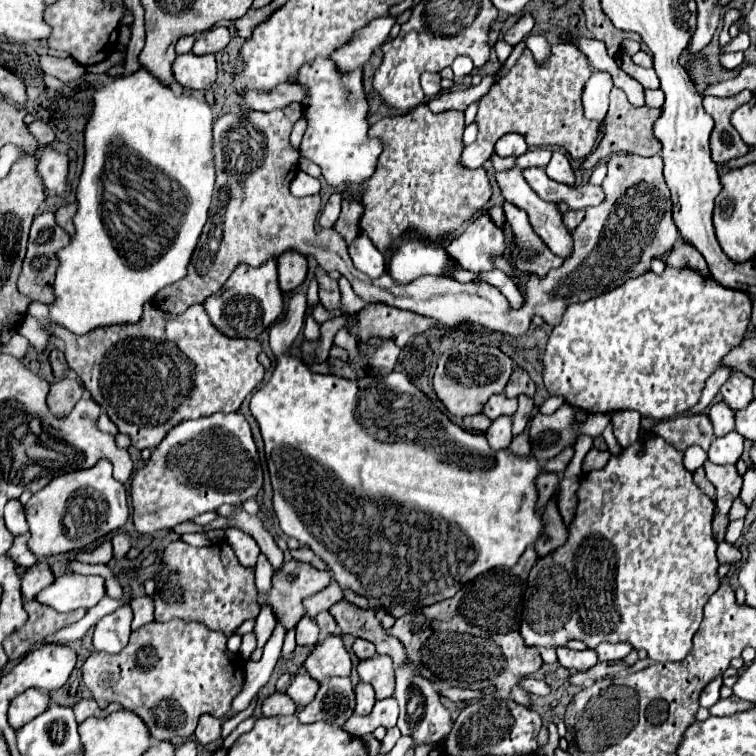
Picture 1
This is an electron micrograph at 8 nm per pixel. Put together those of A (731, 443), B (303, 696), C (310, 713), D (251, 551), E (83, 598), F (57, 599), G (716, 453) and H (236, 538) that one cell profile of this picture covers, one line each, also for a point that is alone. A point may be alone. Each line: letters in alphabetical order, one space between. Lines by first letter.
A G
B
C
D H
E F

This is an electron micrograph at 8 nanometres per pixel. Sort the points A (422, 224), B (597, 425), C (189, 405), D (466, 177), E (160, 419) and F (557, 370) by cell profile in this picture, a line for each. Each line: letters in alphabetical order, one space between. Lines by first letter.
A D
B
C E
F

